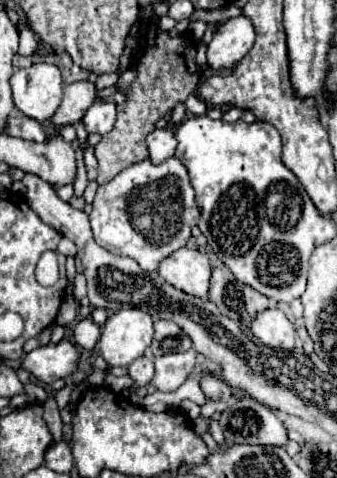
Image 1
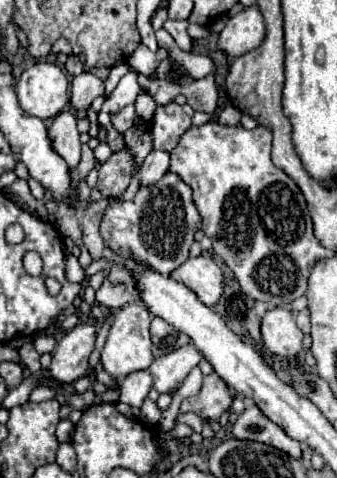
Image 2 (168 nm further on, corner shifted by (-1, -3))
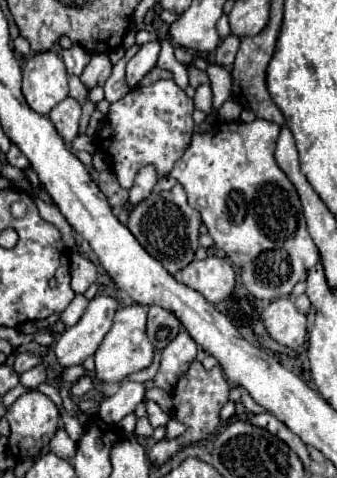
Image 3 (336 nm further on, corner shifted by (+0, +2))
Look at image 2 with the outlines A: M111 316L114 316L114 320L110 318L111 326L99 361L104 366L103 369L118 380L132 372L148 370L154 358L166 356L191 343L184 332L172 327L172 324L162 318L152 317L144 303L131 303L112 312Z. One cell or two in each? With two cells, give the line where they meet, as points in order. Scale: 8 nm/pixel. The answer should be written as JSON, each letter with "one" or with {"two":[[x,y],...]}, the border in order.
{"A":{"two":[[153,317],[148,330],[152,344],[151,351],[154,357]]}}

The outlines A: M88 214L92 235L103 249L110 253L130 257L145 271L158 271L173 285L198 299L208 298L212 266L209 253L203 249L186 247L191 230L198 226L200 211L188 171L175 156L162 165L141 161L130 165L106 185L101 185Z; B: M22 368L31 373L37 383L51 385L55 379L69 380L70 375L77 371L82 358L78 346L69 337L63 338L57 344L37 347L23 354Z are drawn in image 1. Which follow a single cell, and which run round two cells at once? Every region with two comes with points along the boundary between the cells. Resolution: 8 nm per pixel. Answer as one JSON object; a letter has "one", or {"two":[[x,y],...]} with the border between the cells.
{"A":{"two":[[185,247],[182,246],[167,256],[158,265],[158,270]]},"B":"one"}

